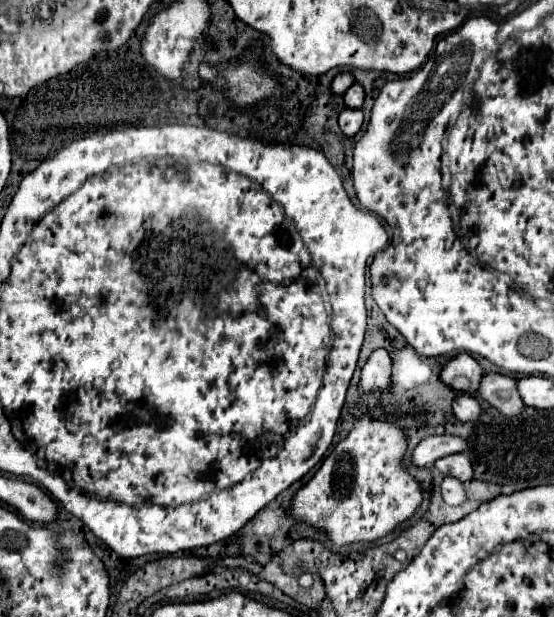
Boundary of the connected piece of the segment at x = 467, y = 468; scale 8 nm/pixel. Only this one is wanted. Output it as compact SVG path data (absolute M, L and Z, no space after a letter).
M467 454L445 456L445 458L435 462L435 468L439 472L443 472L445 476L453 476L453 478L457 478L461 482L473 478L473 466L471 466L471 460L469 460Z

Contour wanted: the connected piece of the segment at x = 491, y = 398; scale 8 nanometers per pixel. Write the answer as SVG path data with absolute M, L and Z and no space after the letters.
M485 374L479 394L507 418L513 418L525 412L525 404L517 392L517 380L511 376Z

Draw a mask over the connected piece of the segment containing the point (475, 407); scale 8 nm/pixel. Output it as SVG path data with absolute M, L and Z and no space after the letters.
M457 392L457 398L453 402L453 412L461 422L475 422L479 420L483 410L473 396L469 396L467 392Z

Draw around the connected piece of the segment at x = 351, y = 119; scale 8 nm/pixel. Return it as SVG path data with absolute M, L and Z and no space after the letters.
M345 108L341 114L339 114L339 126L343 130L345 136L355 136L361 126L363 126L363 112L361 110L351 110L351 108Z

